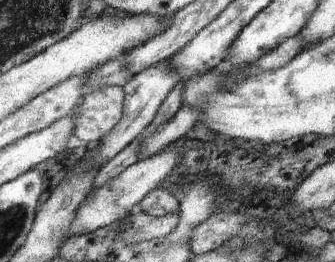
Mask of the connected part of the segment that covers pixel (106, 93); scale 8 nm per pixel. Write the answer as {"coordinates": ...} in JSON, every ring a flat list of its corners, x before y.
{"coordinates":[[103,86,91,90,78,107,74,135,90,146,99,143,118,126,124,114,125,102,123,86]]}

